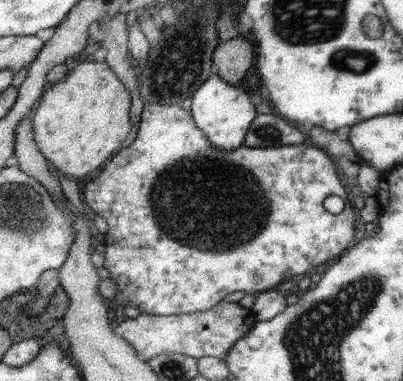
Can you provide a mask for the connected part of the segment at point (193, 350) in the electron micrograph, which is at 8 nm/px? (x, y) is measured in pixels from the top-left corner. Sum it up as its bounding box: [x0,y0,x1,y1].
[117,301,257,361]

